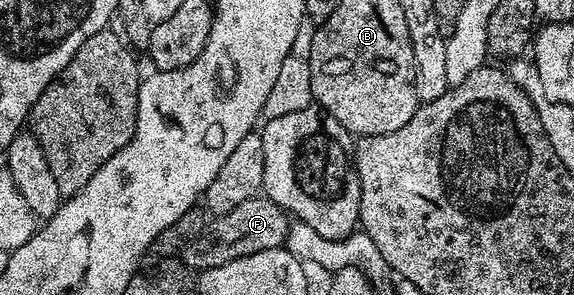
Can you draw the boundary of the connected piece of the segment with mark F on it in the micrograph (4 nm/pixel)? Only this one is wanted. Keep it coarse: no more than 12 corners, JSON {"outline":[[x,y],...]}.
{"outline":[[253,198],[185,246],[193,270],[281,247],[290,217]]}

